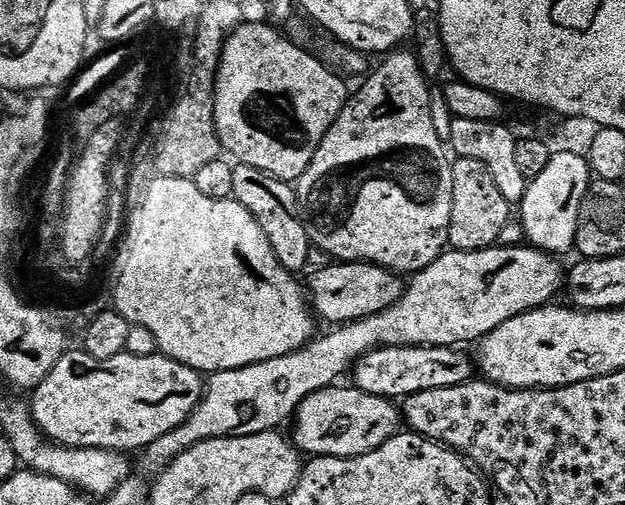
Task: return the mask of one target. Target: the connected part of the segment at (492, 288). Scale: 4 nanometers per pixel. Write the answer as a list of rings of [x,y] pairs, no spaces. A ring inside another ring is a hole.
[[[502,244],[496,245],[490,250],[452,250],[448,249],[446,252],[439,255],[437,260],[433,260],[433,264],[429,264],[425,269],[419,271],[406,283],[403,296],[397,300],[397,304],[393,304],[389,308],[385,308],[385,312],[377,312],[368,318],[362,318],[356,322],[348,322],[340,325],[332,334],[327,334],[316,337],[314,340],[307,343],[303,349],[293,352],[289,356],[279,356],[273,360],[265,360],[261,364],[249,364],[245,368],[237,368],[236,370],[226,370],[220,374],[210,375],[209,381],[205,386],[205,393],[203,399],[197,404],[197,408],[184,422],[177,428],[173,428],[173,432],[165,432],[165,436],[161,436],[157,440],[153,440],[153,444],[149,444],[145,448],[145,453],[142,455],[143,466],[147,470],[155,470],[154,472],[162,471],[166,466],[174,460],[179,454],[184,454],[187,450],[192,450],[199,442],[205,440],[213,440],[214,438],[238,438],[240,434],[260,434],[266,430],[279,430],[282,427],[282,422],[290,423],[293,415],[298,411],[299,406],[306,398],[313,392],[318,390],[326,390],[329,386],[334,386],[340,381],[339,378],[343,373],[350,371],[352,367],[358,363],[359,359],[365,357],[371,350],[379,350],[382,346],[454,346],[456,348],[466,347],[466,342],[478,343],[489,332],[493,332],[497,328],[501,328],[501,324],[505,324],[509,320],[513,320],[517,316],[527,314],[531,310],[540,310],[543,306],[548,305],[552,301],[551,298],[555,293],[560,293],[561,287],[565,282],[565,270],[559,267],[560,259],[552,256],[545,250],[532,248],[527,244],[520,244],[517,246],[504,246]]]

